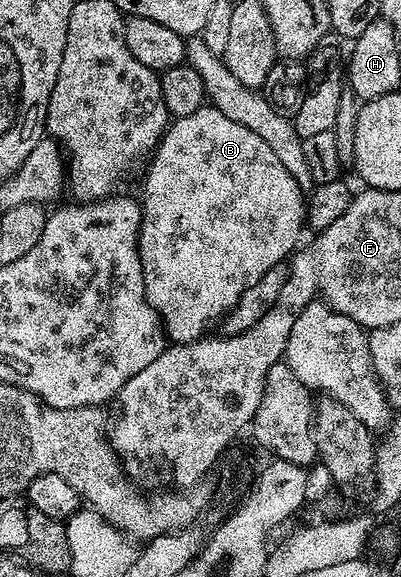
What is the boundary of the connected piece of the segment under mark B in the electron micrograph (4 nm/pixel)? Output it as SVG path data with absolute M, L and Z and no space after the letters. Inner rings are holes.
M204 106L196 110L196 114L179 116L167 127L158 147L149 157L150 169L146 172L146 181L142 184L142 229L138 235L138 253L144 274L144 290L151 306L158 311L162 319L162 329L170 344L191 344L193 340L203 339L206 327L215 320L221 321L226 313L231 312L240 302L246 290L256 286L272 266L283 263L299 247L298 235L304 229L304 189L297 184L296 178L288 174L282 162L274 154L271 147L259 135L252 133L248 127L232 122L220 110Z

